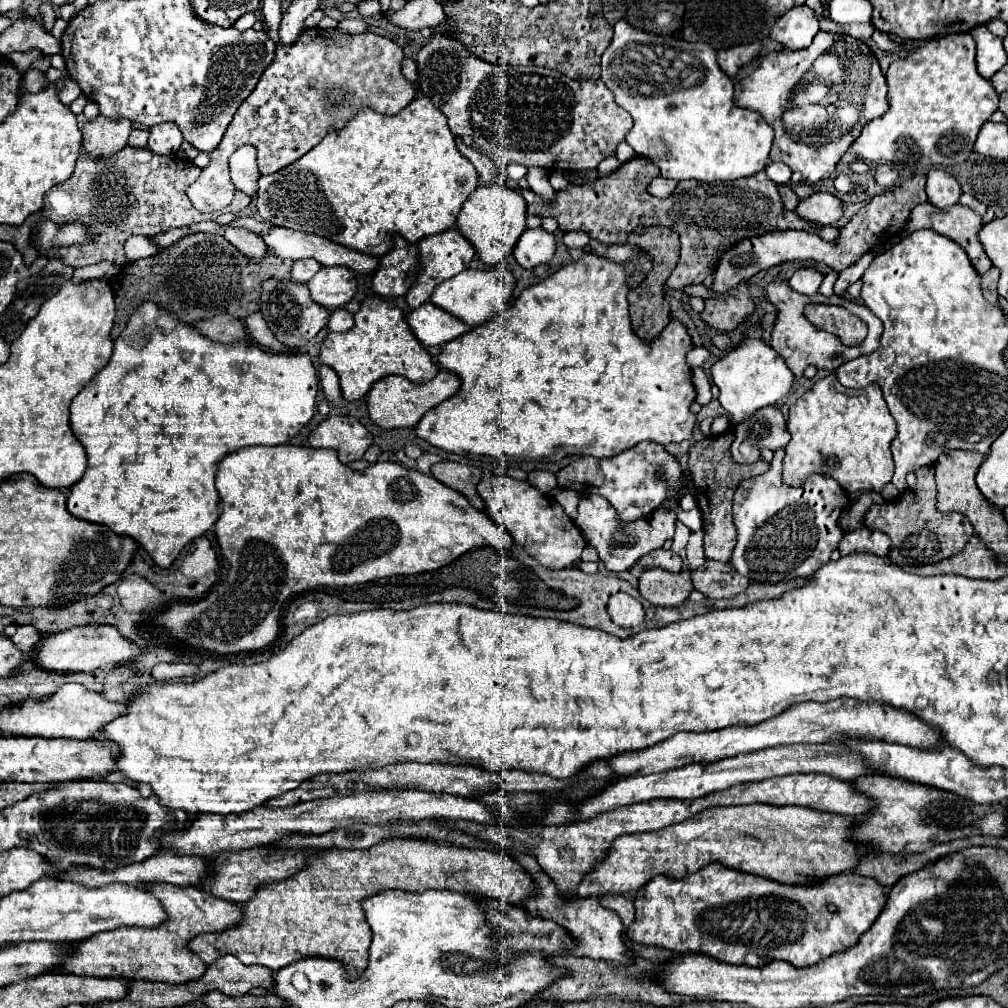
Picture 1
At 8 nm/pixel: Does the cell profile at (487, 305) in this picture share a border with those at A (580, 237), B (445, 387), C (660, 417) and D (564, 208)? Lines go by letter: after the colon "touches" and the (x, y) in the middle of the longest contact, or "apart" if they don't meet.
A: apart
B: apart
C: touches (494, 317)
D: apart

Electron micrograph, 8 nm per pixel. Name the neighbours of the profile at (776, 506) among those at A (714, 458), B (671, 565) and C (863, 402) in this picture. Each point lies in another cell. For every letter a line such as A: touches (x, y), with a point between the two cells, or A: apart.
A: touches (732, 503)
B: apart
C: touches (808, 476)

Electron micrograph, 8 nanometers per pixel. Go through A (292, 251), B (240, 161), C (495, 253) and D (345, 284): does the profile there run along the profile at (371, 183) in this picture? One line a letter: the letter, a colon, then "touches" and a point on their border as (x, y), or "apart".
A: touches (325, 238)
B: touches (257, 185)
C: touches (464, 202)
D: apart

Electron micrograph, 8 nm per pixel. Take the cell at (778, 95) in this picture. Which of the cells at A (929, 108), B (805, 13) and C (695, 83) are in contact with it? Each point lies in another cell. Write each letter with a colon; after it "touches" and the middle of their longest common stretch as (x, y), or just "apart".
A: touches (877, 116)
B: touches (802, 48)
C: touches (756, 112)

